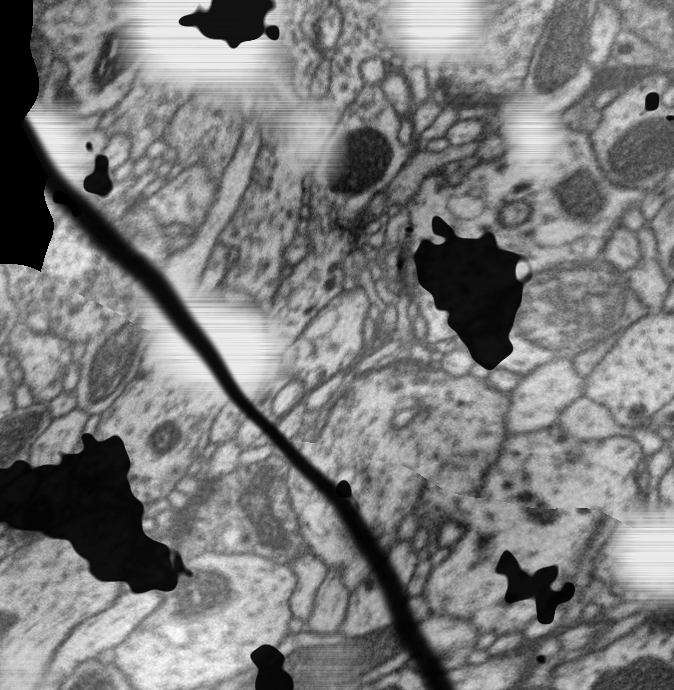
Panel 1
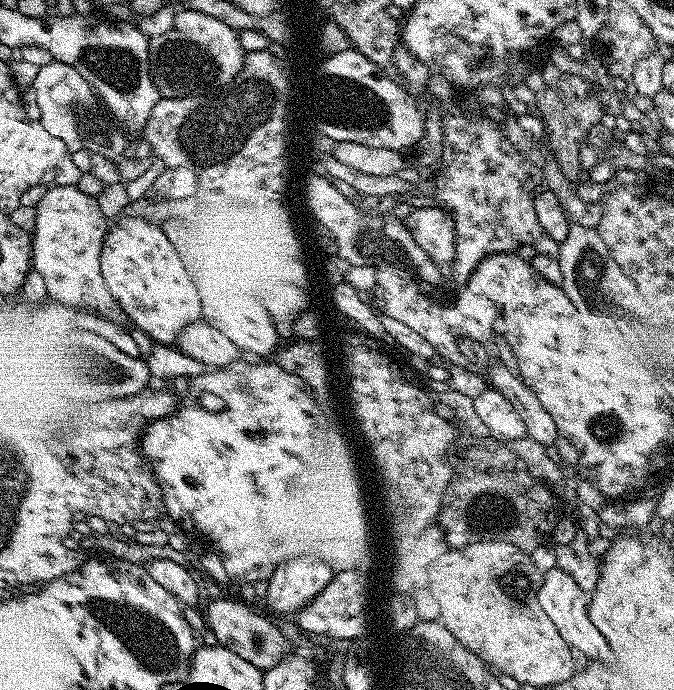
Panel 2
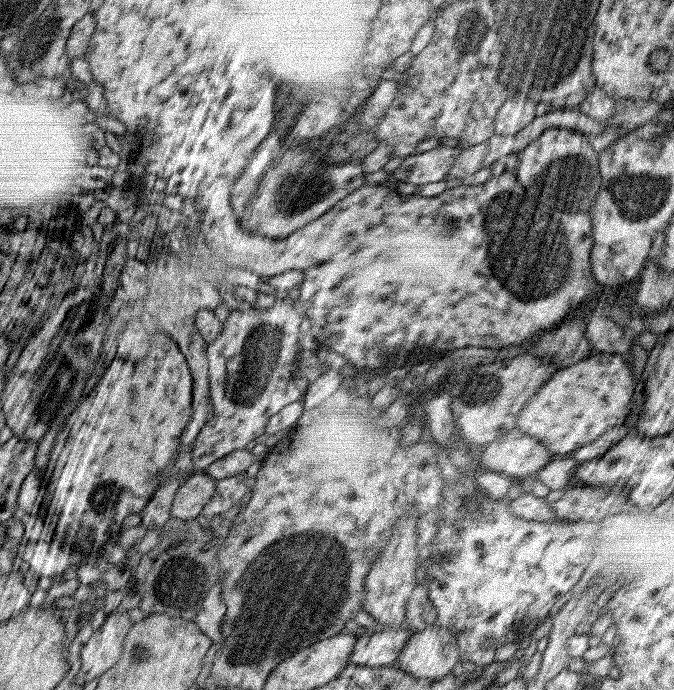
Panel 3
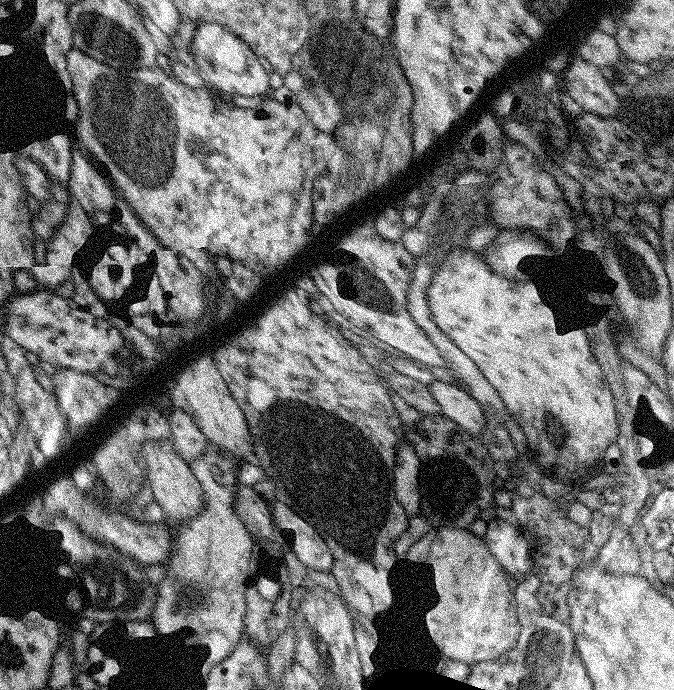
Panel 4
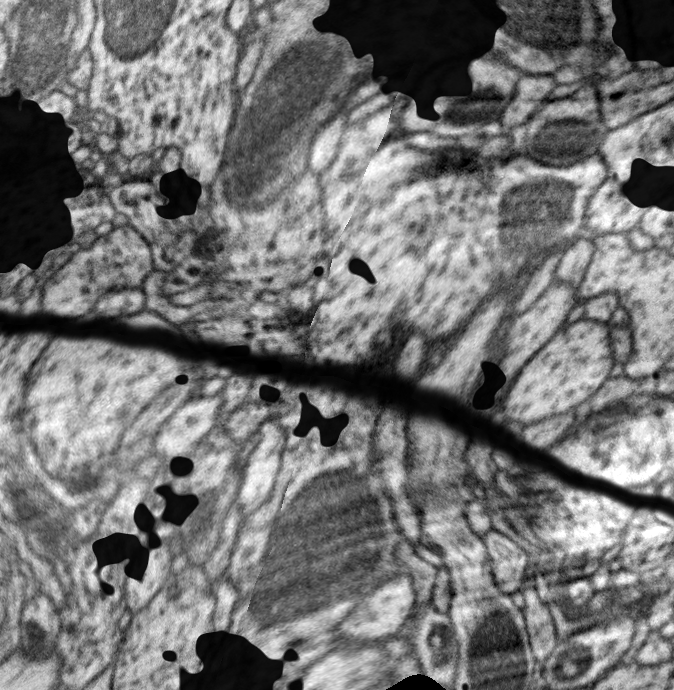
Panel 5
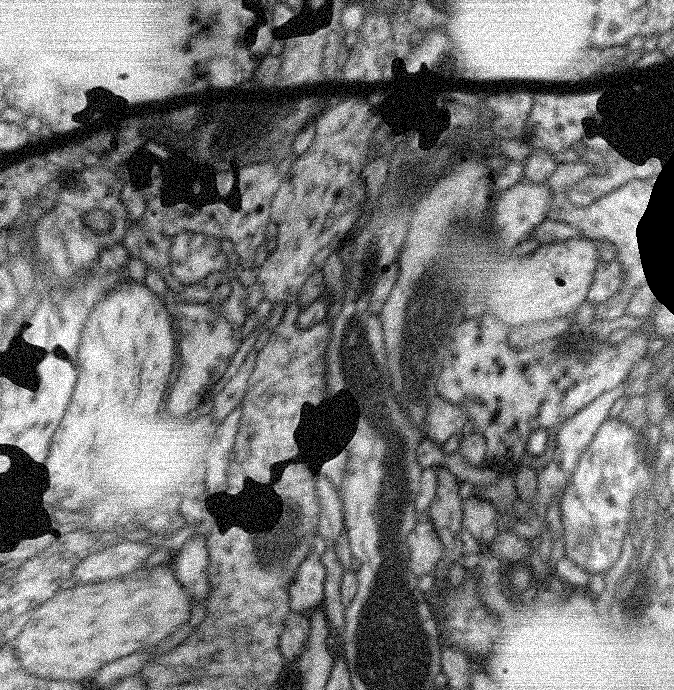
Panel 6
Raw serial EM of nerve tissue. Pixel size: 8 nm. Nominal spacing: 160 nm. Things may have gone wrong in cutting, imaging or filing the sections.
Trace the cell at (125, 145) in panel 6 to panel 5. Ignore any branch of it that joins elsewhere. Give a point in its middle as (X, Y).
(143, 209)

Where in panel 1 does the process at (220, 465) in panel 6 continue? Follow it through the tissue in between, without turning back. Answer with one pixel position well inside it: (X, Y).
(309, 571)

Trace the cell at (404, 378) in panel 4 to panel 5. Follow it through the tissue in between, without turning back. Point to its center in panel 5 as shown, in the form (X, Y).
(244, 422)

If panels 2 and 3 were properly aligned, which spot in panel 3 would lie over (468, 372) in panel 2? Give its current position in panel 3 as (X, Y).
(225, 452)

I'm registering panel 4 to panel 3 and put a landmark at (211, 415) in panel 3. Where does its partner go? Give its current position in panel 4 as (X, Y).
(415, 320)

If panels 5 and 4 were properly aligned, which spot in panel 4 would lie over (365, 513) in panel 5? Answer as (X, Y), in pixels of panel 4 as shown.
(288, 440)

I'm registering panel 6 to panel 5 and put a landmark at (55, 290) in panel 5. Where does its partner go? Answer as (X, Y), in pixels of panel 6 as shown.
(36, 256)

